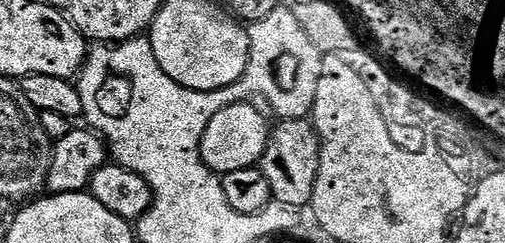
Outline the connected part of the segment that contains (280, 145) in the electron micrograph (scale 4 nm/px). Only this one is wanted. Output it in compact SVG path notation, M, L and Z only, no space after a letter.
M286 118L278 121L270 129L269 143L259 163L259 169L263 176L267 176L267 184L273 193L272 201L294 208L308 207L313 200L320 155L321 138L309 118Z

